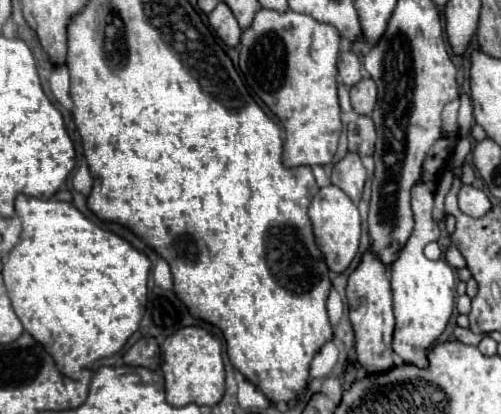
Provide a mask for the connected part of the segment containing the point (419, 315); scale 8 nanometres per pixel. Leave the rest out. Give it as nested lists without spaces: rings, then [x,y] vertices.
[[[452,100],[442,110],[442,136],[434,142],[430,152],[426,154],[426,160],[422,164],[422,178],[412,188],[412,212],[414,212],[414,230],[402,250],[398,252],[398,258],[390,264],[392,274],[392,292],[394,292],[394,338],[392,348],[394,352],[404,360],[412,362],[414,366],[428,366],[426,352],[440,338],[444,332],[448,320],[454,311],[456,299],[456,274],[454,268],[446,260],[432,262],[424,256],[424,246],[428,242],[436,242],[440,238],[440,228],[432,220],[432,206],[434,206],[434,192],[436,192],[436,178],[440,176],[444,162],[456,148],[456,142],[460,140],[460,128],[458,128],[458,106],[460,100]]]

